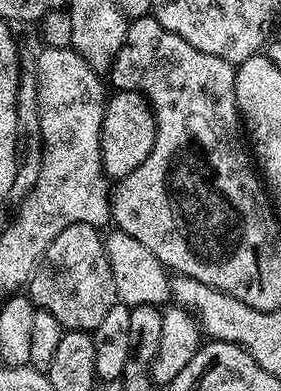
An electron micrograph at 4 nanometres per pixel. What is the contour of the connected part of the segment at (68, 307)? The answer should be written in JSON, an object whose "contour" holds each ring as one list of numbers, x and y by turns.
{"contour":[[77,224,68,226,68,230,60,230,30,275,28,295,34,307,52,314,63,329,72,332,93,333,94,328,100,326,104,314,119,303,106,257,104,236,98,232,101,231,92,224]]}

